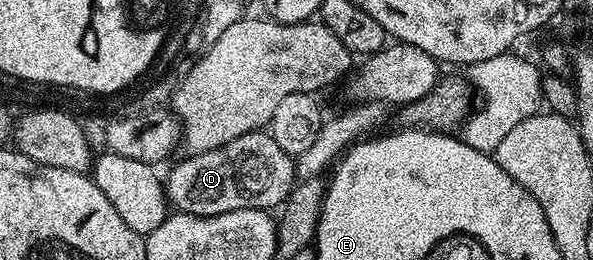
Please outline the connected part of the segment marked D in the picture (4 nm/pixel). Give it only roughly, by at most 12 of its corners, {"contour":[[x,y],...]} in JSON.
{"contour":[[263,129],[185,157],[164,182],[195,216],[284,204],[294,158]]}

